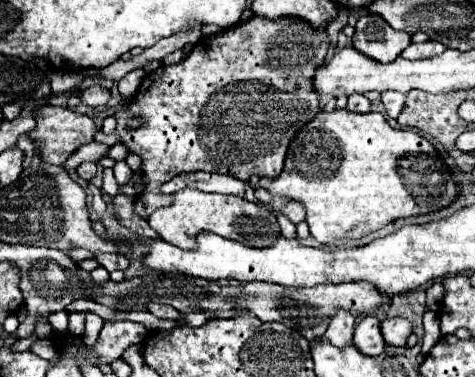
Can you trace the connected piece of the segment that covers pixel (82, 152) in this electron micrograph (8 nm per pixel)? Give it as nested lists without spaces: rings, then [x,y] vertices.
[[[96,141],[88,143],[88,145],[82,145],[78,151],[74,151],[68,157],[68,161],[64,163],[64,169],[66,171],[72,171],[72,169],[76,169],[78,165],[82,165],[86,161],[100,161],[106,155],[106,151],[108,151],[108,147],[106,145],[100,145]]]

